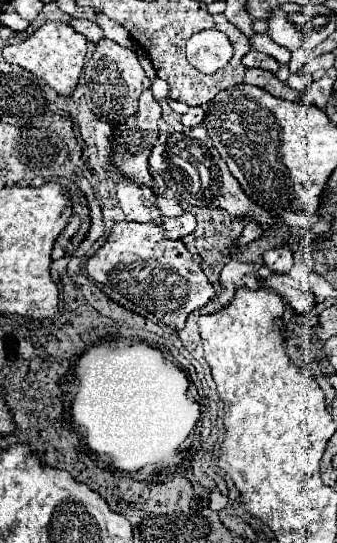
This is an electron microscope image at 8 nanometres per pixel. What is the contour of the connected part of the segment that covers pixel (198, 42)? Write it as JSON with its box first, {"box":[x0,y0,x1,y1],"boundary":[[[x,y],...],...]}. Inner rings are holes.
{"box":[187,30,233,73],"boundary":[[[204,30],[193,35],[187,43],[187,59],[201,73],[215,73],[229,63],[233,47],[228,37],[218,30]]]}

